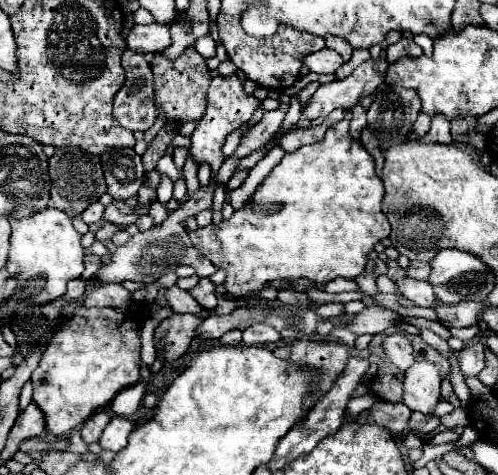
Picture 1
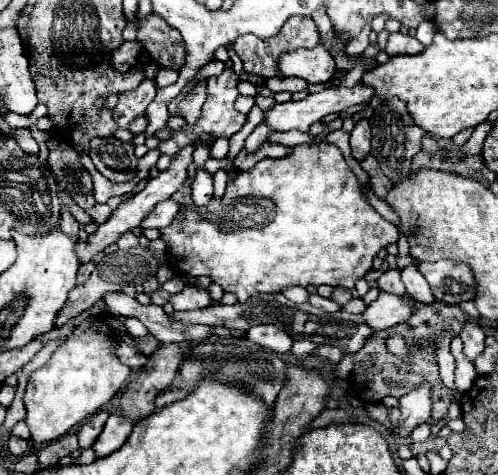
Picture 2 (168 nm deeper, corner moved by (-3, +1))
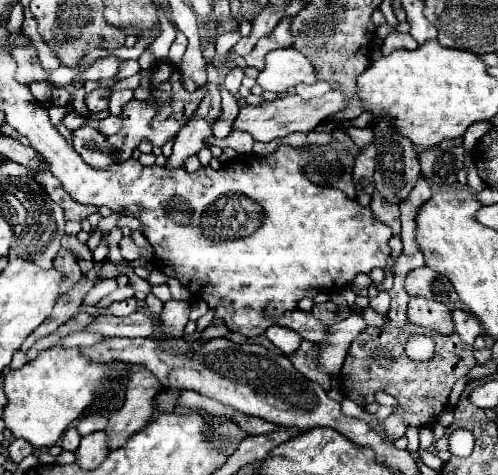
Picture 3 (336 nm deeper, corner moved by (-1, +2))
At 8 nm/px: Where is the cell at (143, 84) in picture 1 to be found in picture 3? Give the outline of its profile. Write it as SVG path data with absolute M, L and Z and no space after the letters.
M109 116L109 118L105 118L105 120L99 122L99 130L101 130L101 134L111 136L111 134L119 132L121 124L123 124L123 116Z

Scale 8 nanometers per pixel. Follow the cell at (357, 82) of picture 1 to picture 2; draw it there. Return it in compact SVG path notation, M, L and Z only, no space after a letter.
M359 83L357 87L349 89L349 87L335 87L335 89L325 89L321 93L311 93L307 99L301 99L301 101L287 101L287 103L275 103L271 109L265 111L265 119L263 123L269 125L269 129L275 129L275 131L289 131L289 129L297 129L297 131L309 131L309 127L317 121L321 121L325 115L329 113L339 113L347 107L353 107L353 105L359 105L359 103L365 103L367 99L373 97L373 89Z

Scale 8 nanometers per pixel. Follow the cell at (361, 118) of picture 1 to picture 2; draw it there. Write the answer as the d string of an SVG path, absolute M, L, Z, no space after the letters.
M359 121L351 133L351 149L357 161L363 161L371 151L371 129L367 121Z

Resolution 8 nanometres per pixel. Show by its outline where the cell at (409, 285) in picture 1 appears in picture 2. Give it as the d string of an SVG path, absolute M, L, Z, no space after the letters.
M381 293L363 313L365 323L369 323L369 327L373 331L381 331L381 329L389 329L397 323L403 323L409 319L411 311L415 307L415 301L411 299L409 303L403 301L401 295L389 295L389 293Z

